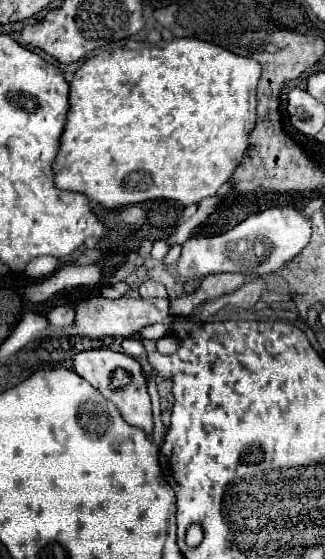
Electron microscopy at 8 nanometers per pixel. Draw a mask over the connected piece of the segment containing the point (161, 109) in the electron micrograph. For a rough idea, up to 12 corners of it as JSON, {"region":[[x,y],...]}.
{"region":[[198,38],[90,56],[56,186],[214,196],[260,64]]}

